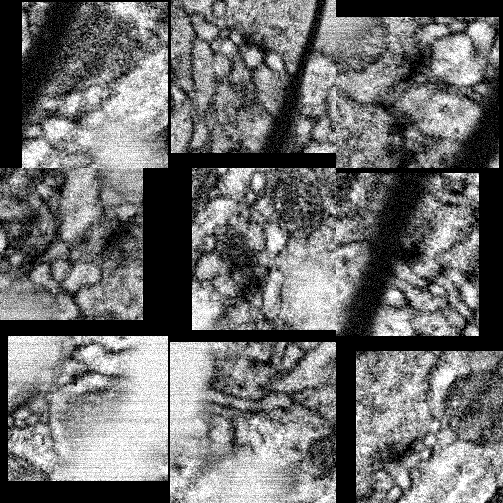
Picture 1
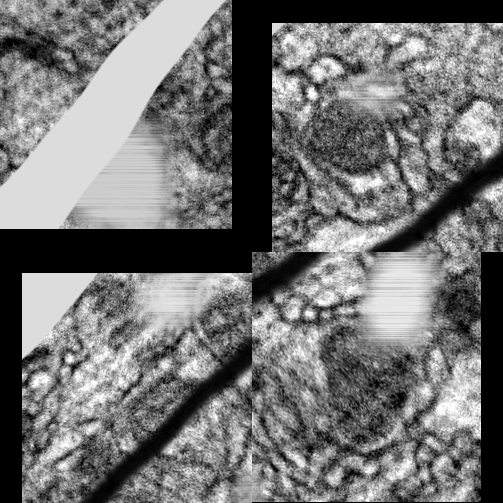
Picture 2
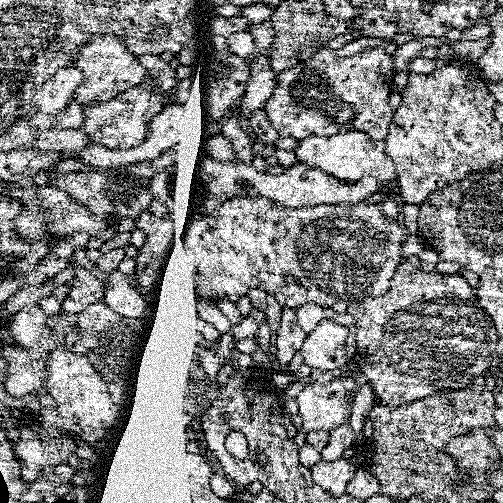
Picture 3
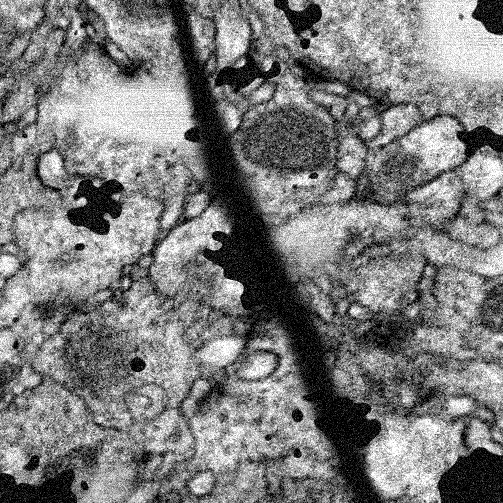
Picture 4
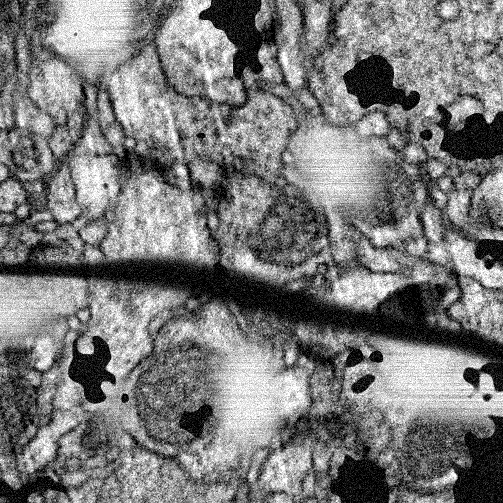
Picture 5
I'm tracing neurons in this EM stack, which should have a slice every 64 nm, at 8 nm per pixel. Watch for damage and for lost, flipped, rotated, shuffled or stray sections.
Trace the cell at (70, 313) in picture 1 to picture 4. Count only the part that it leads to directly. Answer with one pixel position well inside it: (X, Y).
(51, 171)

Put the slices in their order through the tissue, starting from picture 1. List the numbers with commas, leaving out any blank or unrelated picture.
1, 3, 5, 2, 4

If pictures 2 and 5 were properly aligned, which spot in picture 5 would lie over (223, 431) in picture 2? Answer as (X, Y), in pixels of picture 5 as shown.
(251, 449)

